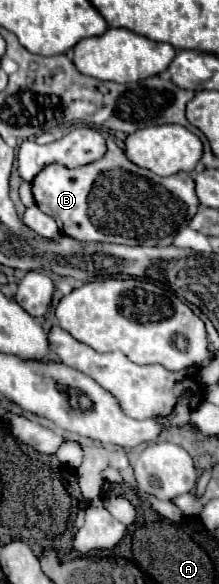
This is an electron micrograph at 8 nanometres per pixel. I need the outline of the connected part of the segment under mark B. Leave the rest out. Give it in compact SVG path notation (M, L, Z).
M108 138L108 152L90 166L68 170L46 166L34 182L32 192L42 212L52 216L64 236L80 242L112 242L126 246L168 246L174 234L188 226L200 202L196 184L188 172L168 178L132 164L124 150Z

